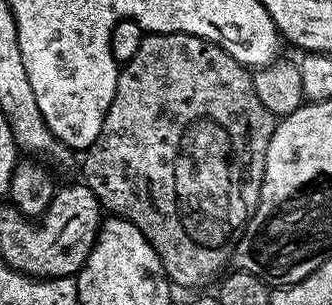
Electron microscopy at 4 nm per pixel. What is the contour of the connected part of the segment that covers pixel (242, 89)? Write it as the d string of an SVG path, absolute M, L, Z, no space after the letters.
M145 33L142 44L138 44L138 52L134 52L131 60L123 63L118 84L114 92L114 100L106 112L106 120L102 124L102 132L98 132L98 140L89 146L84 158L83 185L94 192L101 207L109 215L124 218L134 224L150 240L154 252L162 260L162 268L168 274L169 283L180 286L204 286L216 273L219 275L230 258L224 255L224 245L233 241L232 233L243 231L248 219L256 211L260 202L260 189L264 183L264 165L266 164L266 148L270 144L270 136L276 130L277 119L258 100L258 92L254 92L252 74L234 56L230 56L218 44L210 40L202 40L189 34L153 34Z

